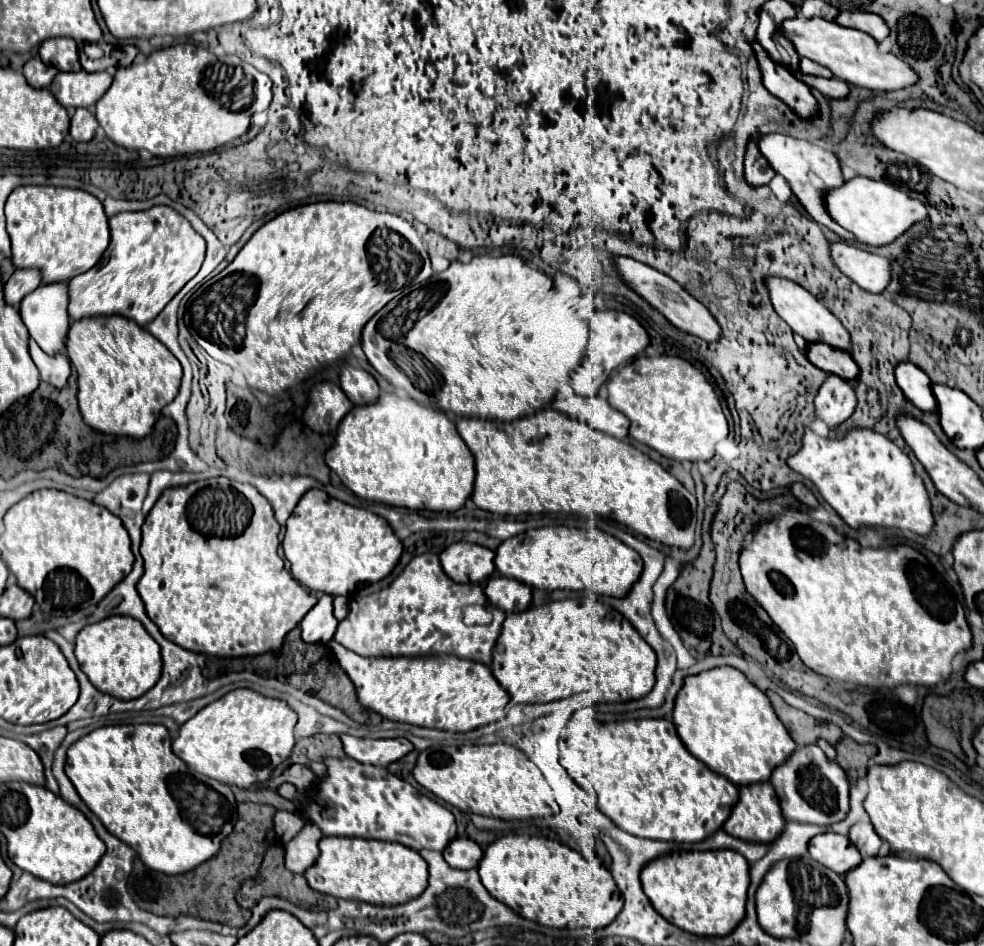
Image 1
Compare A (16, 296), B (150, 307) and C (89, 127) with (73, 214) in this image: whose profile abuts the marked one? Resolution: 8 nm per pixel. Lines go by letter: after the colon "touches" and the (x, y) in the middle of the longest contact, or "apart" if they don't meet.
A: touches (33, 268)
B: touches (101, 255)
C: apart

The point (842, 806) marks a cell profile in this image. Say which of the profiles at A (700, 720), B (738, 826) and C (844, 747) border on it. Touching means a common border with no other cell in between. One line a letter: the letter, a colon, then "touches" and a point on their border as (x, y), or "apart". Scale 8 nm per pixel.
A: touches (781, 764)
B: touches (778, 801)
C: touches (841, 767)

